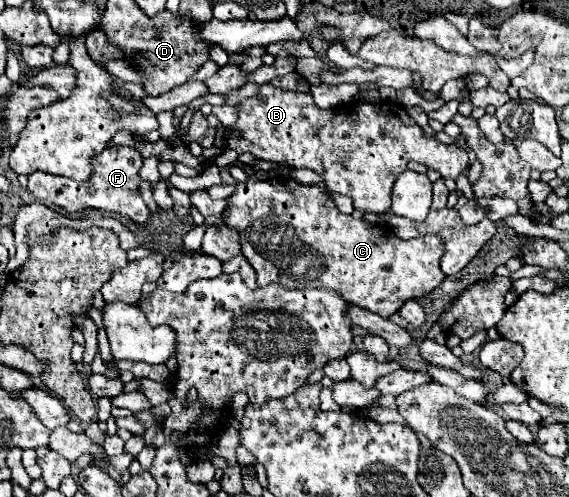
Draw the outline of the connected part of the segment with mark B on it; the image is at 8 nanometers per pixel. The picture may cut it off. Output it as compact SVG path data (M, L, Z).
M270 83L262 85L258 93L236 105L238 121L228 127L228 149L234 149L238 155L252 153L258 159L266 159L272 163L282 163L292 169L312 169L318 173L332 193L350 195L354 199L354 207L362 213L386 213L390 209L390 191L396 177L406 171L406 165L412 157L418 157L420 163L428 163L428 169L438 171L444 179L456 179L462 169L468 165L468 155L456 143L444 145L434 137L426 135L422 127L406 113L400 103L394 101L364 101L354 99L344 105L344 109L320 109L314 105L312 93L306 91L284 91Z

